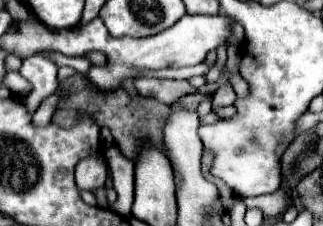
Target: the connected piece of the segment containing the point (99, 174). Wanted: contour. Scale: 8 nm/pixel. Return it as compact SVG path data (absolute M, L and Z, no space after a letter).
M86 158L76 166L76 186L78 190L98 190L106 180L106 164L100 158Z

